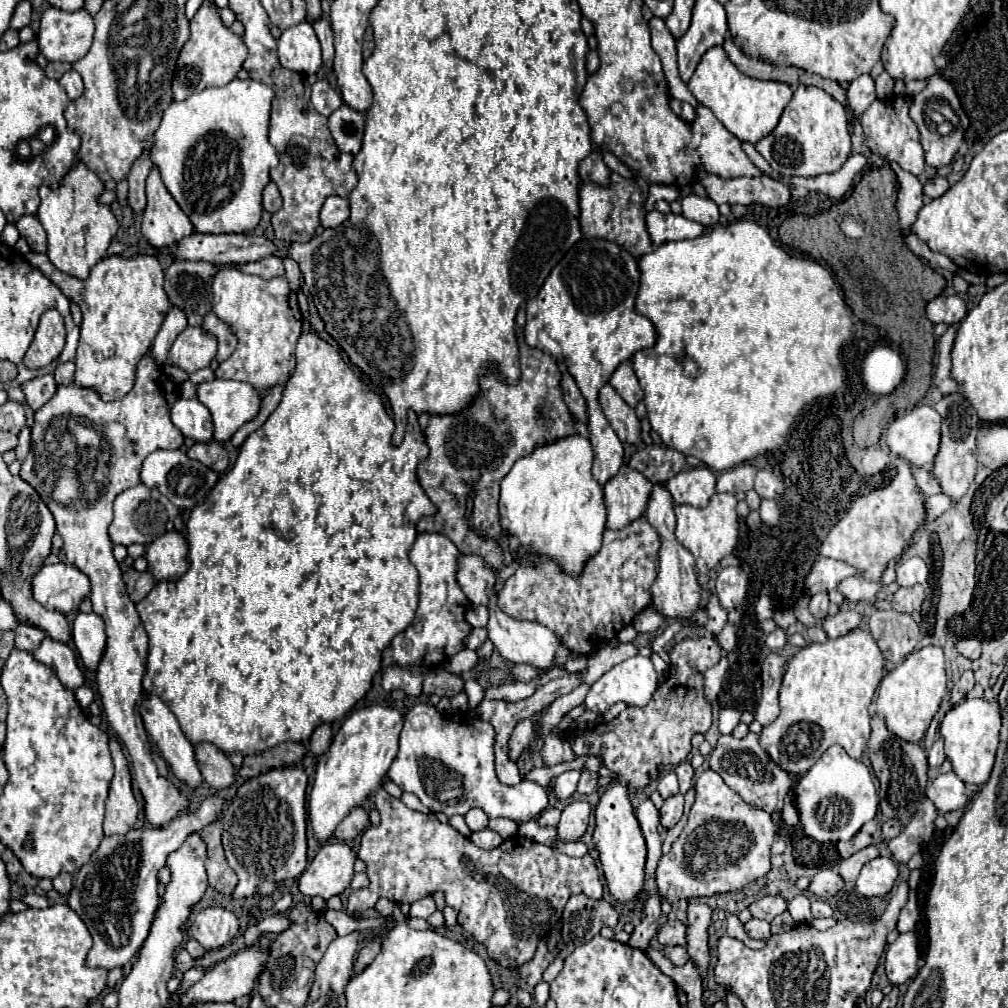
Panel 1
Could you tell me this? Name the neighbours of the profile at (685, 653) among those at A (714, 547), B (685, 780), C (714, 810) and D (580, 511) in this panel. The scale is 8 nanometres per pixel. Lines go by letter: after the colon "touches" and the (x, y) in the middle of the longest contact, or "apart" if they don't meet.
A: apart
B: touches (680, 762)
C: apart
D: apart

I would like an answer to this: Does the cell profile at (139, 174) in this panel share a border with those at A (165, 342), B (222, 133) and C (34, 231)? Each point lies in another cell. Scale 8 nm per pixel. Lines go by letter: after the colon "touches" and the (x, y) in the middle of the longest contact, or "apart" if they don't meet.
A: apart
B: touches (150, 157)
C: apart

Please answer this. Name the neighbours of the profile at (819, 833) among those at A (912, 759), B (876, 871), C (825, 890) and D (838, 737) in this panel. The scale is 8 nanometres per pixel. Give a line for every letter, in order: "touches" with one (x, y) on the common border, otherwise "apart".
A: touches (877, 792)
B: apart
C: apart
D: touches (825, 752)

